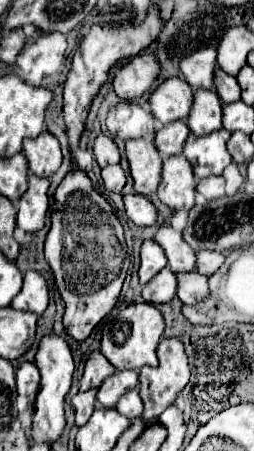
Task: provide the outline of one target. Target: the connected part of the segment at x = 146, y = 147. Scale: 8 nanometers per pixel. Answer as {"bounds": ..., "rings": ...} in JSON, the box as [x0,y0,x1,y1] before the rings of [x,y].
{"bounds":[126,140,162,196],"rings":[[[130,140],[126,142],[126,158],[130,176],[134,178],[134,190],[142,196],[156,192],[162,172],[162,156],[152,142]]]}

